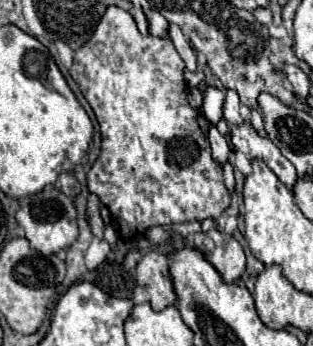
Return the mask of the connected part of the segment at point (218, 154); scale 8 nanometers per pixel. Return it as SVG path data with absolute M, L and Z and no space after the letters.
M208 121L208 139L210 139L210 145L212 145L212 155L214 159L222 165L224 161L228 161L228 153L230 153L230 147L224 139L224 135L218 133L218 129Z

